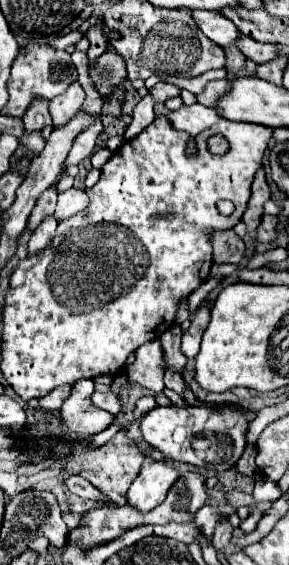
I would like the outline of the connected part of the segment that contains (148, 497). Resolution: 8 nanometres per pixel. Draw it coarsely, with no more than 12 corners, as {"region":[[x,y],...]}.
{"region":[[147,456],[127,492],[141,512],[165,500],[179,474]]}

